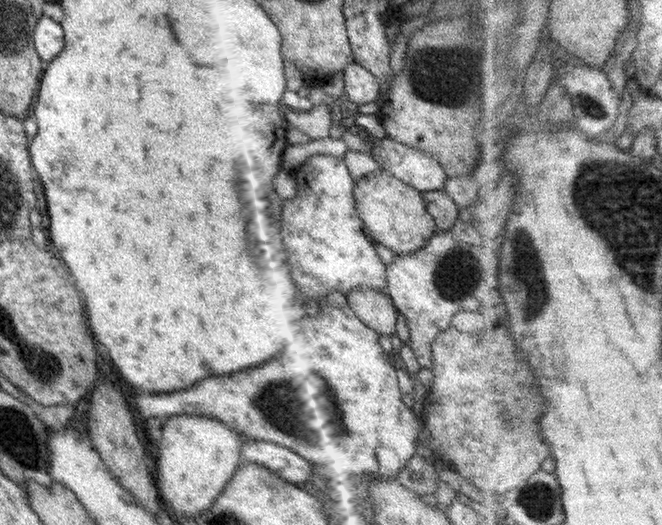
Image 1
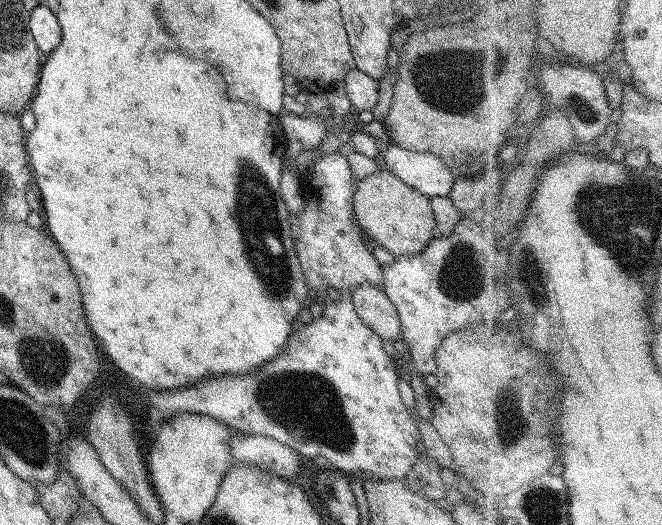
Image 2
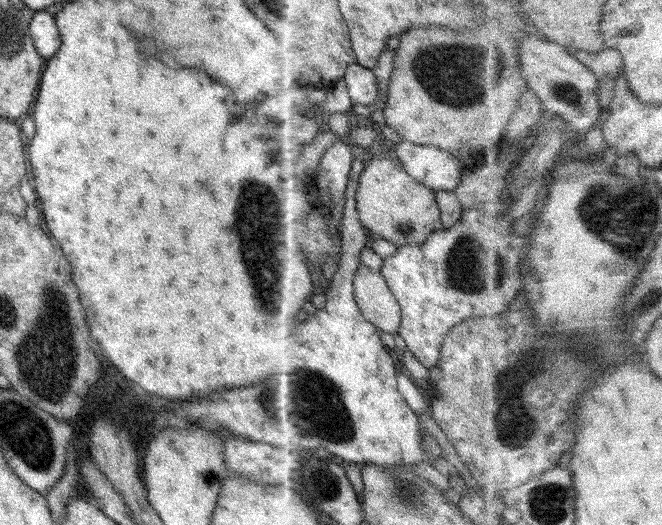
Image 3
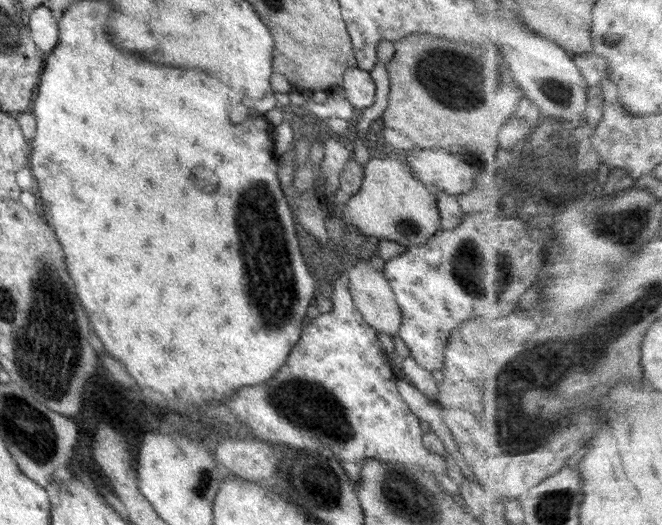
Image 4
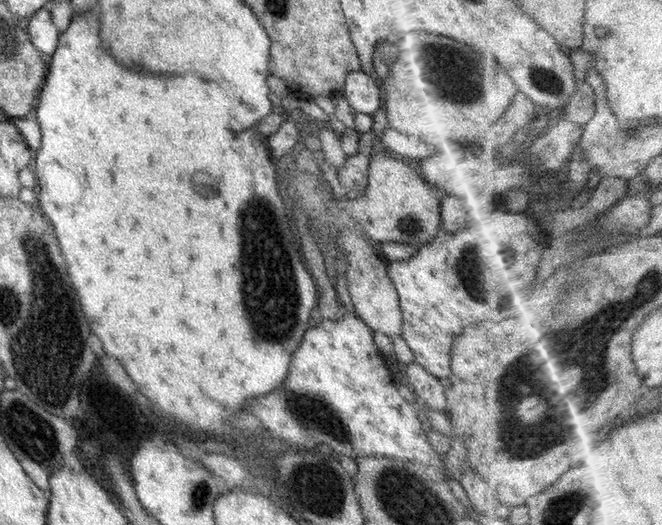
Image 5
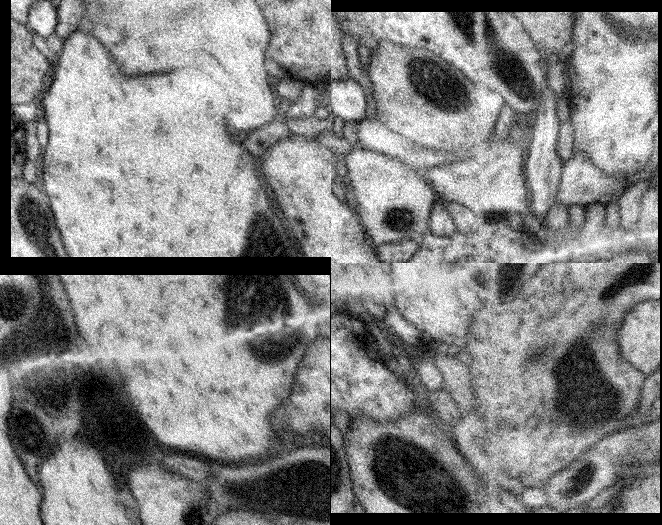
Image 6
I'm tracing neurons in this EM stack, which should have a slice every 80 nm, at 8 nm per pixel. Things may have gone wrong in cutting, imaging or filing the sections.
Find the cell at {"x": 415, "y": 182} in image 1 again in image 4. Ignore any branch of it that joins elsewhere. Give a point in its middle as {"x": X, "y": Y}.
{"x": 440, "y": 170}

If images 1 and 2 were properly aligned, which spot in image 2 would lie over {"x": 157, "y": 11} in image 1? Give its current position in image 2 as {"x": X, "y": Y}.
{"x": 156, "y": 5}

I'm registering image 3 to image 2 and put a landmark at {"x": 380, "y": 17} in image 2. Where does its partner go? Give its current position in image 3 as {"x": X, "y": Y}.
{"x": 380, "y": 12}

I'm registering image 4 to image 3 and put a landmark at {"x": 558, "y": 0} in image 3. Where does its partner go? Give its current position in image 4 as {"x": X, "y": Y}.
{"x": 558, "y": 5}

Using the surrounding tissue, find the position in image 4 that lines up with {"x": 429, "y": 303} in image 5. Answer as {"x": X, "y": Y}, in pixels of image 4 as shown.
{"x": 427, "y": 298}

